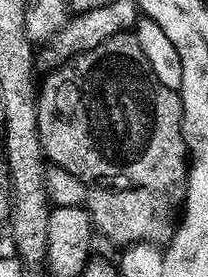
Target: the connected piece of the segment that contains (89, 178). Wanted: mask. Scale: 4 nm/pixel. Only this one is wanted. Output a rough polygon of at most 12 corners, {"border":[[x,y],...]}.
{"border":[[123,31],[43,76],[45,160],[112,243],[167,245],[179,94]]}

